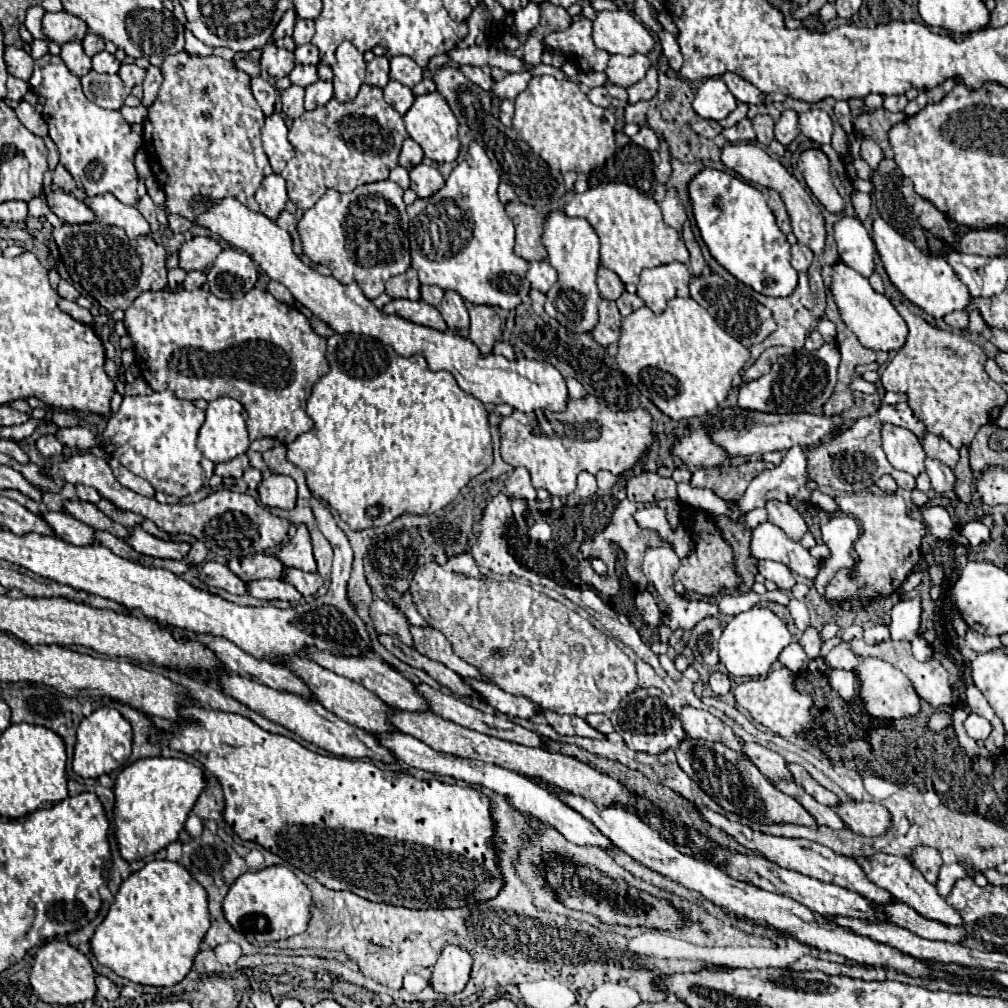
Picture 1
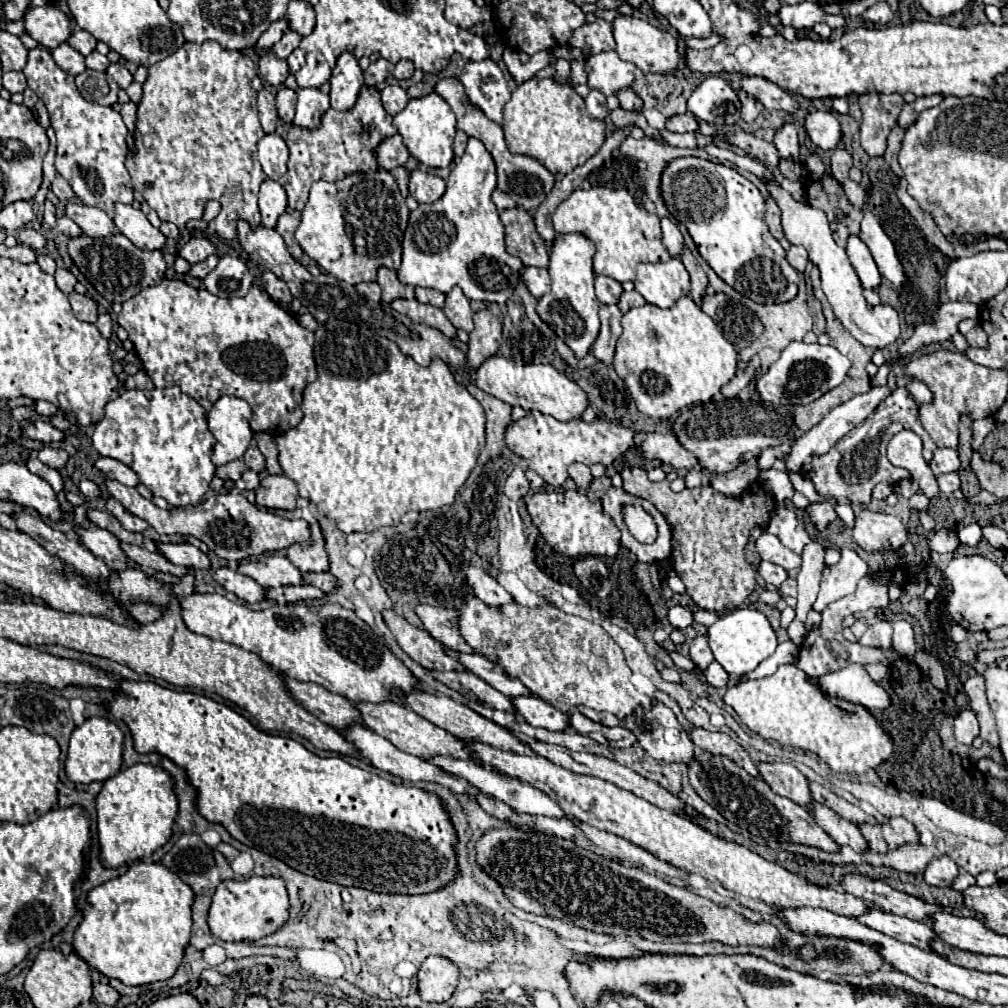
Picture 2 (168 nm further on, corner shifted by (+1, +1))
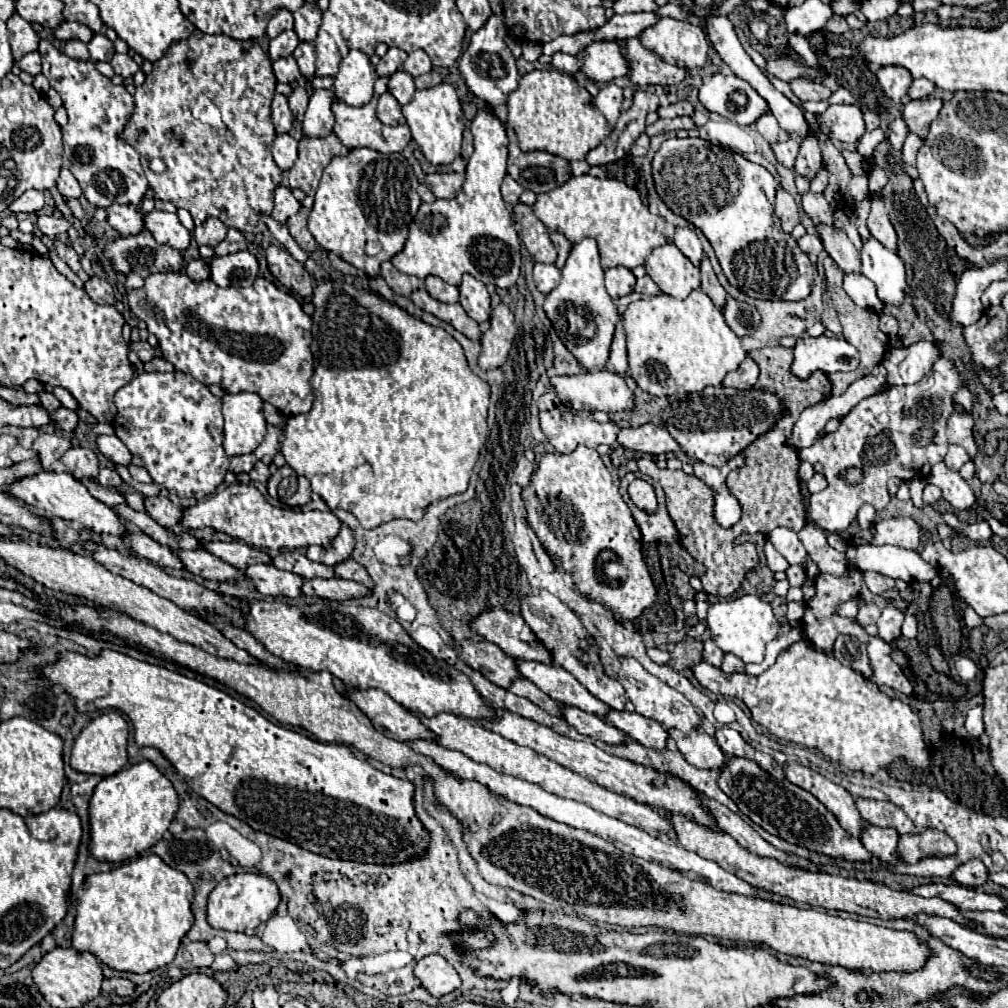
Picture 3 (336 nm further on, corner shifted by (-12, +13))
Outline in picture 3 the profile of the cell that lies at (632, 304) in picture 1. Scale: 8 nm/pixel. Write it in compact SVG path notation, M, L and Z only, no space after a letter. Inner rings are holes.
M645 275L643 279L637 279L637 285L635 285L635 291L637 293L643 293L643 295L659 295L659 287L653 283L653 279L649 275Z

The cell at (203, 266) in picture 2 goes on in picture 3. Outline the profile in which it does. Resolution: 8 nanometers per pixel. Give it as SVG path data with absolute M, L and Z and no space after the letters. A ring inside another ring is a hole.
M229 229L227 231L227 237L215 247L215 255L231 255L231 253L237 253L237 251L243 251L247 249L247 239L241 231L237 229Z

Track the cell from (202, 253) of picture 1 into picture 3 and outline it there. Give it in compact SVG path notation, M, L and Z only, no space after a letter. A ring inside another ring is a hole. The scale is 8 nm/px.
M215 217L205 219L205 223L201 223L193 229L193 237L199 245L215 247L217 243L221 243L225 239L225 235L227 235L227 227Z

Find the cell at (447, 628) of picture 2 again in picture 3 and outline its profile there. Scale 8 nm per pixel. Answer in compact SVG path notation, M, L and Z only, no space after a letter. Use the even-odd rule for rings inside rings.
M491 609L475 617L471 627L487 641L499 645L513 659L553 663L551 653L519 615L513 615L505 609Z

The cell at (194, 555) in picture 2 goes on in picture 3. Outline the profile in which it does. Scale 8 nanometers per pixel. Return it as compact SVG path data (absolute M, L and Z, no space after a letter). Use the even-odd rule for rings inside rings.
M203 541L203 547L237 569L247 569L253 563L267 563L267 565L271 563L271 555L267 551L249 547L247 543L241 543L241 541L231 541L231 543L221 543L221 541L205 543Z

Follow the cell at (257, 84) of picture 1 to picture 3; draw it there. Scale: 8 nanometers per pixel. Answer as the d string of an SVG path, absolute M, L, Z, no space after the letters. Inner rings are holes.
M277 93L277 95L273 97L273 115L271 115L271 119L273 119L275 131L277 131L279 135L289 133L291 123L293 123L293 113L291 113L291 109L289 109L289 105L287 105L287 97L285 97L285 95L279 95L279 93Z

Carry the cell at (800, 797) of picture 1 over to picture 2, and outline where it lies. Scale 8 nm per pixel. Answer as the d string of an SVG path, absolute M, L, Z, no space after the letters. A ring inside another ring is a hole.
M816 801L810 803L808 811L814 815L816 823L838 843L838 845L850 845L854 851L862 853L866 851L868 843L864 841L860 829L850 823L850 821L844 821L840 815L836 815L836 811L832 811L830 807L824 807Z

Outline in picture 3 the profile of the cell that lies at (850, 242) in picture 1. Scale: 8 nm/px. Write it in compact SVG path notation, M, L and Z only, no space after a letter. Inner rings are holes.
M871 237L863 243L861 273L875 283L877 297L885 305L901 307L907 291L907 275L905 265L897 253L891 253Z

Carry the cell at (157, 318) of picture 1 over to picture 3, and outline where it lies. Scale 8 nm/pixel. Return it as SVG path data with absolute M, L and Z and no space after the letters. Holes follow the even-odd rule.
M153 273L145 279L141 289L129 291L127 299L131 313L147 323L147 331L159 339L163 357L173 363L177 371L193 375L203 385L217 383L227 393L257 393L285 417L311 411L313 391L309 379L313 375L313 355L309 345L313 321L303 313L295 297L271 281L261 277L251 287L221 289L211 279L195 283L183 273Z

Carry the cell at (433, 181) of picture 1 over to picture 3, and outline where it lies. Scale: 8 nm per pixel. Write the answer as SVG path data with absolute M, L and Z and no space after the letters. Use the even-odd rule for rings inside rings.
M435 173L427 175L425 185L433 191L437 199L453 199L465 181L463 173Z

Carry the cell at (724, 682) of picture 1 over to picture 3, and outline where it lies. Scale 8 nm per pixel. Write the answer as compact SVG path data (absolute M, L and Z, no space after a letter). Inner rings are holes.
M727 653L727 655L725 655L725 661L723 661L723 665L721 665L721 669L723 669L725 673L743 673L743 671L745 671L745 663L743 663L739 657Z

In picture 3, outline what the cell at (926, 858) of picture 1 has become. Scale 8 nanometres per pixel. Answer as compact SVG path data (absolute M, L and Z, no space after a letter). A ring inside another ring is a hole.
M971 859L969 863L963 863L955 869L953 879L965 887L981 887L987 881L987 875L987 867L979 859Z

